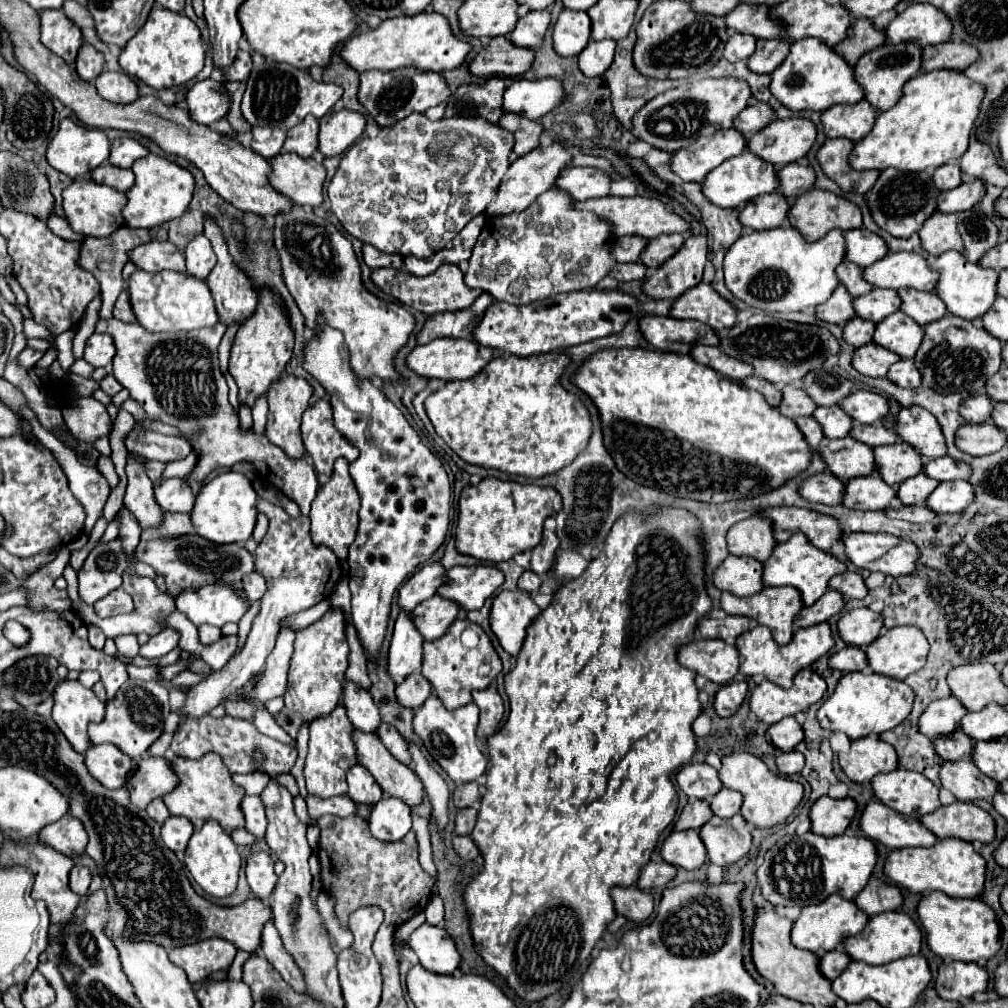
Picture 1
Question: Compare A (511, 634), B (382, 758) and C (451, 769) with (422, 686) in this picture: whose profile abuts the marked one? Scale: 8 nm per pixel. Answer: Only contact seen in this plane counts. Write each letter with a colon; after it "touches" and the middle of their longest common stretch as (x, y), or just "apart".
A: apart
B: apart
C: touches (423, 702)

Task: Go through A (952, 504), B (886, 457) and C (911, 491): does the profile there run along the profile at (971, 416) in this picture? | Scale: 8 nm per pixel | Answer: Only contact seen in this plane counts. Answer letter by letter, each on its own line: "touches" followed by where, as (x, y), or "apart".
A: apart
B: apart
C: apart

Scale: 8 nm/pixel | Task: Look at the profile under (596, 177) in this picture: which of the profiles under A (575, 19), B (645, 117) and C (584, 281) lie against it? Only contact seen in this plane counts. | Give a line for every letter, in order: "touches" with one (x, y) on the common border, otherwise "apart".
A: apart
B: apart
C: touches (565, 193)

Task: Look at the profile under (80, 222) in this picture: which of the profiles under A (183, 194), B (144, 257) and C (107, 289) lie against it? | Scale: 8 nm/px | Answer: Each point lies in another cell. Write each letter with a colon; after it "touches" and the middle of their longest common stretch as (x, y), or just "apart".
A: touches (121, 210)
B: apart
C: touches (105, 236)

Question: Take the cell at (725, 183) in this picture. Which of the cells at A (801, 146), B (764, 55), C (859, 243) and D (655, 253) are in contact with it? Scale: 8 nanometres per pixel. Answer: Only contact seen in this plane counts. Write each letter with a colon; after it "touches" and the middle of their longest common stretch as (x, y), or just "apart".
A: touches (760, 158)
B: apart
C: apart
D: apart

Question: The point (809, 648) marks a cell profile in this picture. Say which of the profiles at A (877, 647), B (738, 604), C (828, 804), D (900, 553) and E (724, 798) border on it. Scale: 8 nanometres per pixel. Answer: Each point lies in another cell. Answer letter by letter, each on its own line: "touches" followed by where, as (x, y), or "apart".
A: apart
B: touches (772, 635)
C: apart
D: apart
E: apart

